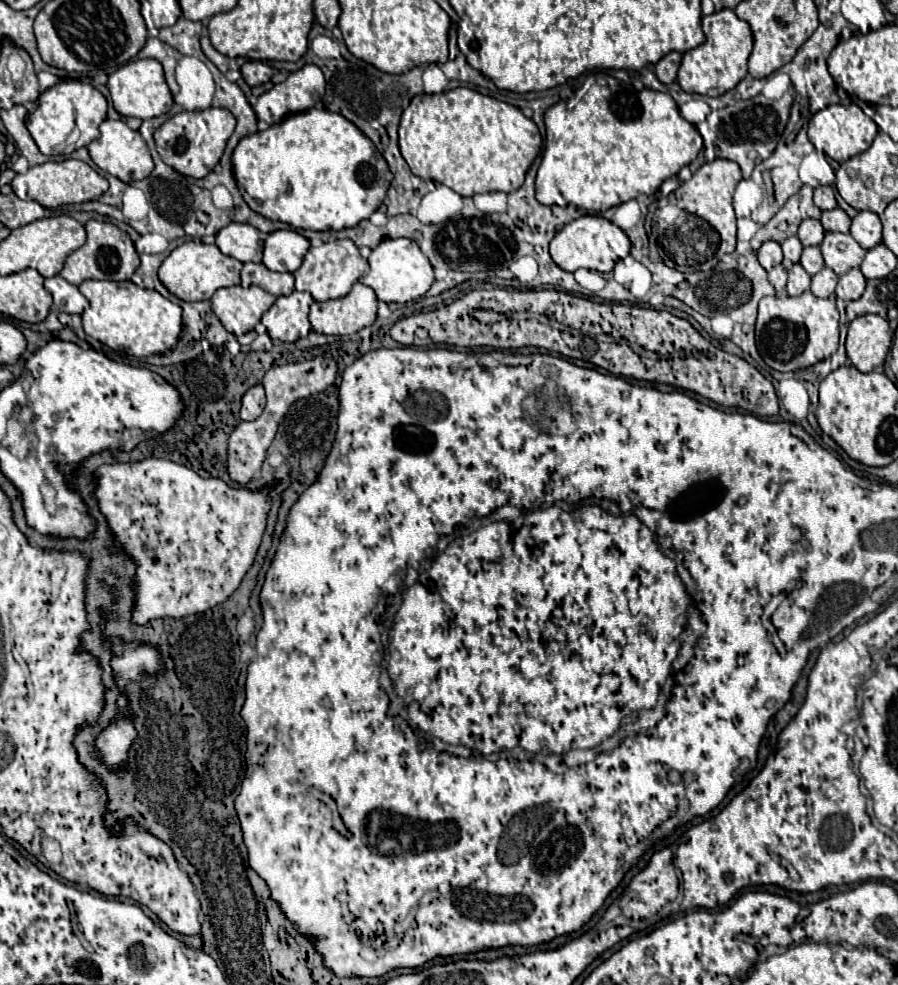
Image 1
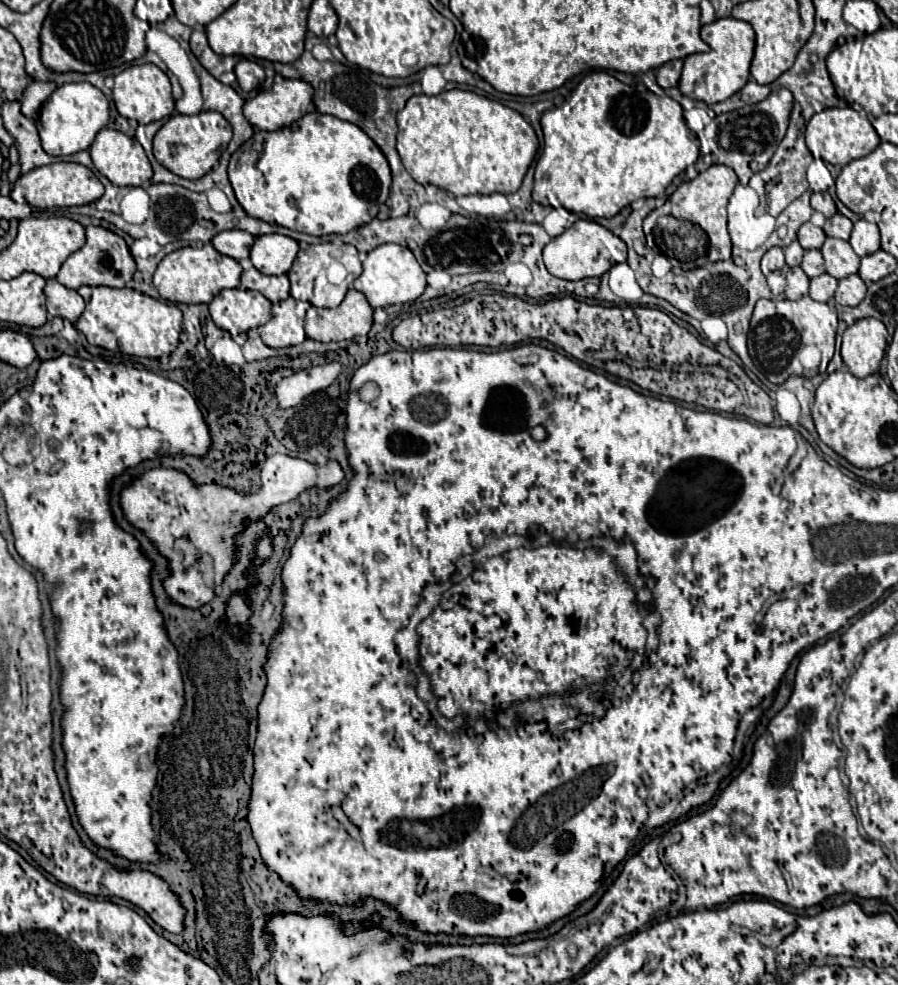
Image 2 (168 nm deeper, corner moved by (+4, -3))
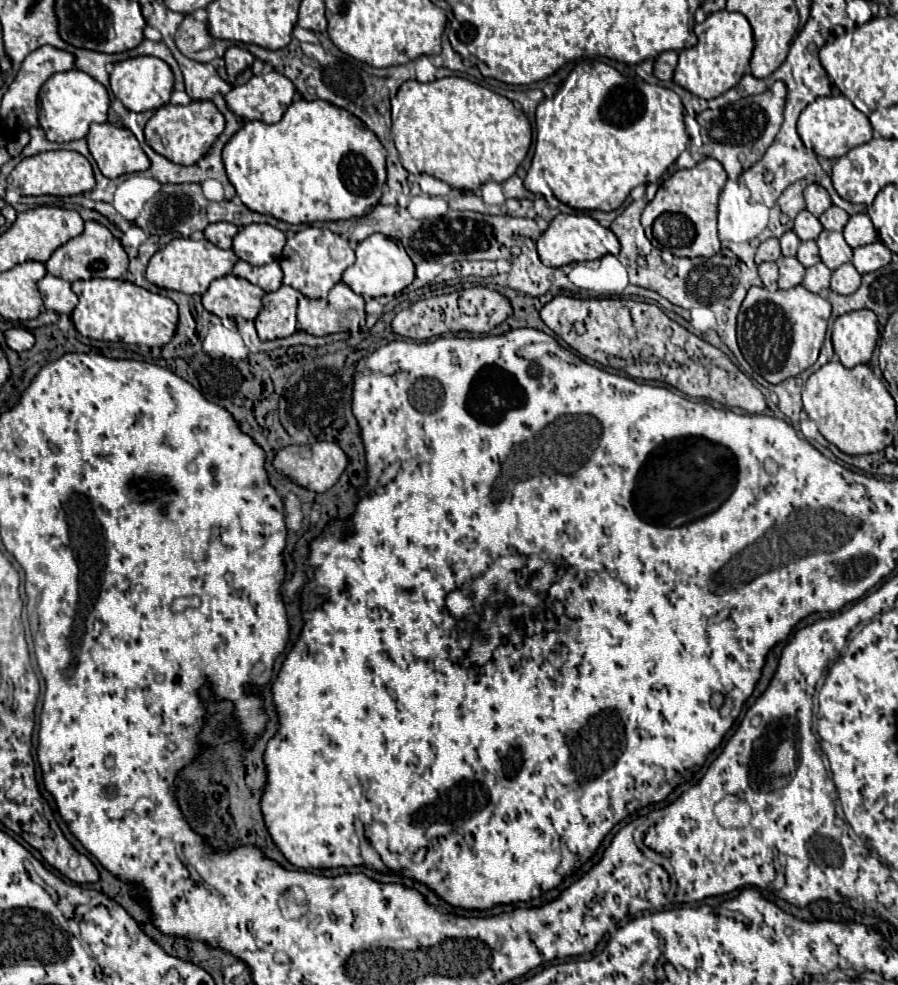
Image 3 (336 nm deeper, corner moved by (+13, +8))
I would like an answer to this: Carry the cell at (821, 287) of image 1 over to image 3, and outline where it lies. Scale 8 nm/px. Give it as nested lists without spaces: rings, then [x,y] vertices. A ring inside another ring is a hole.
[[[818,262],[810,268],[806,268],[806,276],[804,276],[802,286],[808,288],[810,292],[822,292],[824,288],[828,288],[830,276],[832,276],[832,270],[826,268],[822,262]]]

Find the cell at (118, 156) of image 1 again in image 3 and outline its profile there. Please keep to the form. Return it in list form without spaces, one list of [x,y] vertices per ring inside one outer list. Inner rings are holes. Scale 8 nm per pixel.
[[[110,122],[92,124],[86,142],[92,158],[106,178],[118,178],[150,166],[148,156],[128,128],[116,128]]]

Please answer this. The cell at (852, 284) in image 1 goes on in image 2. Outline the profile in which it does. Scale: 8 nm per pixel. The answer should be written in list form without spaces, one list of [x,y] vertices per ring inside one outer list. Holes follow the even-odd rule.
[[[849,275],[839,281],[839,287],[835,291],[835,301],[839,305],[859,305],[865,297],[865,283],[859,275]]]

